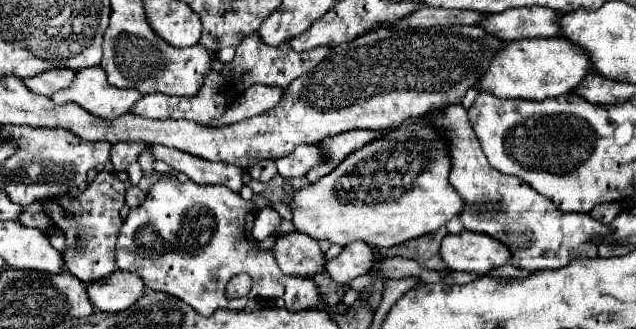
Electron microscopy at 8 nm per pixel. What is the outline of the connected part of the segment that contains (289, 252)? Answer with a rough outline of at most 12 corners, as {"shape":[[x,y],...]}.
{"shape":[[297,231],[277,237],[273,255],[293,277],[321,273],[315,239]]}

